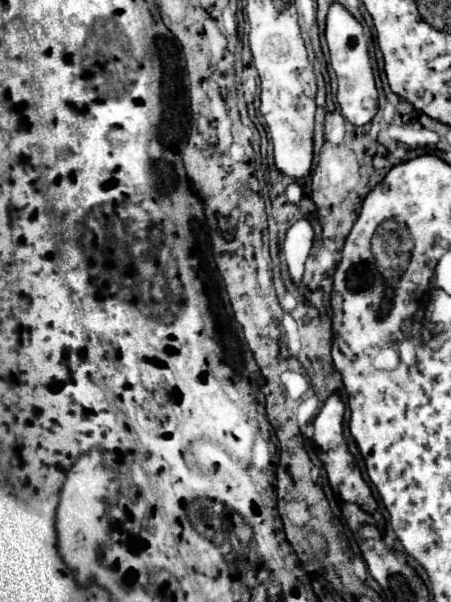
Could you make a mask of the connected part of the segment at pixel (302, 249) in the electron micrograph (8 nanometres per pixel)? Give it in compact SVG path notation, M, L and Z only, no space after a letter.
M300 218L286 232L282 252L286 256L288 270L290 270L292 278L302 278L304 262L306 262L306 258L310 254L312 240L314 240L314 230L312 230L312 224L310 224L308 218Z

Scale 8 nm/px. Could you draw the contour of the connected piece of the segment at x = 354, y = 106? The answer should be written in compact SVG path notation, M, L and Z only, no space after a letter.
M334 2L328 10L326 38L328 38L330 62L336 72L337 80L340 80L340 110L350 124L364 126L374 118L378 110L378 90L374 86L374 76L372 76L372 66L368 56L368 42L364 38L360 22L338 2Z

